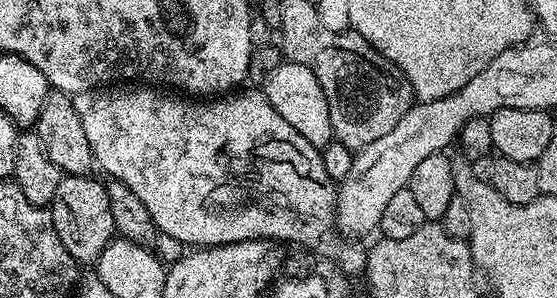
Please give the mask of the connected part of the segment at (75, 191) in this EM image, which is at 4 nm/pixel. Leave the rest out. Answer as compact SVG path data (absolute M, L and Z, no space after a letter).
M61 175L58 194L54 194L50 205L54 230L58 230L62 246L66 246L66 250L70 250L70 254L78 262L95 262L108 241L117 235L116 223L110 214L107 187L92 179L91 175Z

